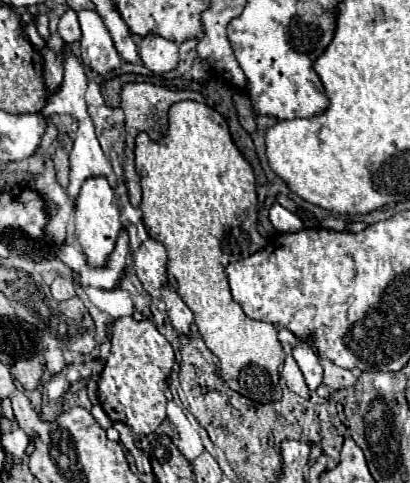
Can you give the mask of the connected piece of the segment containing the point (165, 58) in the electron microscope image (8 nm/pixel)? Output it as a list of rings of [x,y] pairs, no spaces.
[[[147,34],[139,44],[139,58],[155,74],[171,72],[179,64],[179,48],[175,42],[155,34]]]

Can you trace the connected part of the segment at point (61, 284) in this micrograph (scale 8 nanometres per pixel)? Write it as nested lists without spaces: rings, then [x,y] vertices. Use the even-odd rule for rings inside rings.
[[[57,276],[51,284],[51,294],[55,300],[69,300],[75,296],[75,284],[69,280],[69,278],[63,278],[63,276]]]

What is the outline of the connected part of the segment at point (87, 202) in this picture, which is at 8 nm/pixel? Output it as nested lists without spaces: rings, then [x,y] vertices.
[[[101,176],[87,178],[81,186],[79,196],[77,196],[75,234],[77,234],[77,242],[83,246],[87,262],[91,266],[103,266],[107,262],[121,228],[123,226],[121,226],[121,220],[119,220],[119,202],[117,202],[115,192],[109,186],[107,178],[101,178]]]

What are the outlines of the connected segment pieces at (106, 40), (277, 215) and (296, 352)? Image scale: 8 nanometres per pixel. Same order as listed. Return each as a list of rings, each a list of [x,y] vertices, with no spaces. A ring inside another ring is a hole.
[[[83,10],[79,12],[81,22],[81,58],[83,66],[93,72],[107,76],[121,66],[121,58],[115,50],[115,44],[97,12]]]
[[[275,202],[275,204],[271,206],[271,210],[269,210],[269,220],[271,220],[271,224],[275,226],[275,230],[281,232],[281,234],[289,234],[289,232],[293,232],[293,230],[301,230],[301,228],[303,228],[301,218],[299,218],[297,214],[285,210],[285,208],[283,208],[281,204],[277,204],[277,202]]]
[[[301,340],[301,344],[297,344],[293,348],[293,358],[297,360],[297,364],[303,372],[307,386],[311,390],[317,390],[317,386],[321,386],[321,382],[323,382],[323,368],[319,364],[319,356],[317,356],[315,346],[307,340]]]

